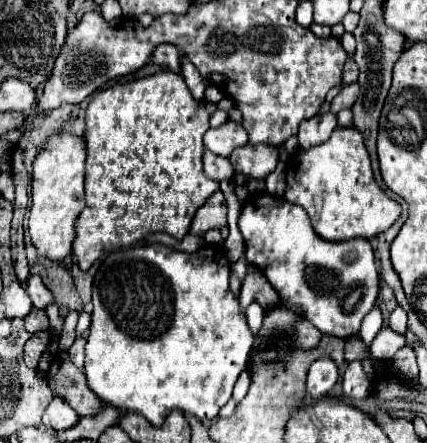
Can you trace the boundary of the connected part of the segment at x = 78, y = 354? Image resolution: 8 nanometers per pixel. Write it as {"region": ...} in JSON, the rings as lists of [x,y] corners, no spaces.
{"region":[[[80,337],[74,341],[74,345],[68,349],[68,355],[72,359],[72,363],[78,367],[78,369],[84,369],[84,343],[86,339]]]}

